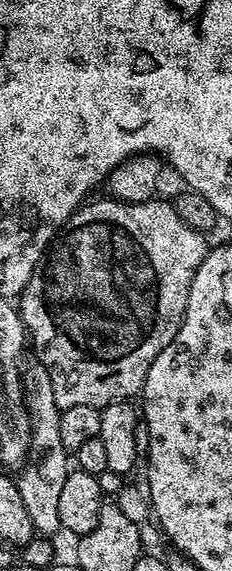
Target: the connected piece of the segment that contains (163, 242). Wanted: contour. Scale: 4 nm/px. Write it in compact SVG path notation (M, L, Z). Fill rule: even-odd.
M102 197L94 203L88 202L79 208L66 227L59 232L51 241L51 246L43 252L43 258L40 259L35 267L35 272L29 277L25 285L23 294L18 300L17 307L21 312L21 318L26 331L35 342L35 351L38 362L42 363L44 369L49 373L49 381L53 385L53 397L55 404L60 411L73 409L73 405L93 405L100 409L108 407L111 403L122 403L131 401L142 392L145 385L145 377L157 361L157 353L177 337L179 327L183 323L183 314L187 312L187 298L193 285L193 277L197 273L199 266L205 261L209 244L208 236L204 232L193 229L181 221L181 217L175 211L170 202L162 203L159 197L156 197L145 203L121 203L117 199Z

